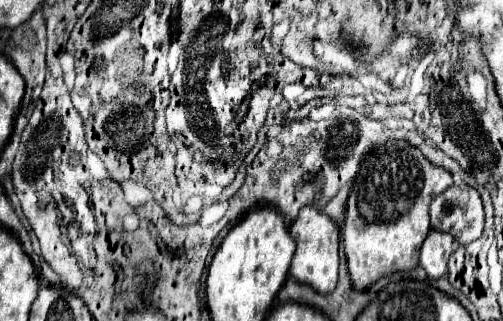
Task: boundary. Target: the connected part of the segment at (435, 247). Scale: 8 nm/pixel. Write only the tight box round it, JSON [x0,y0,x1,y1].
[419,230,453,280]

